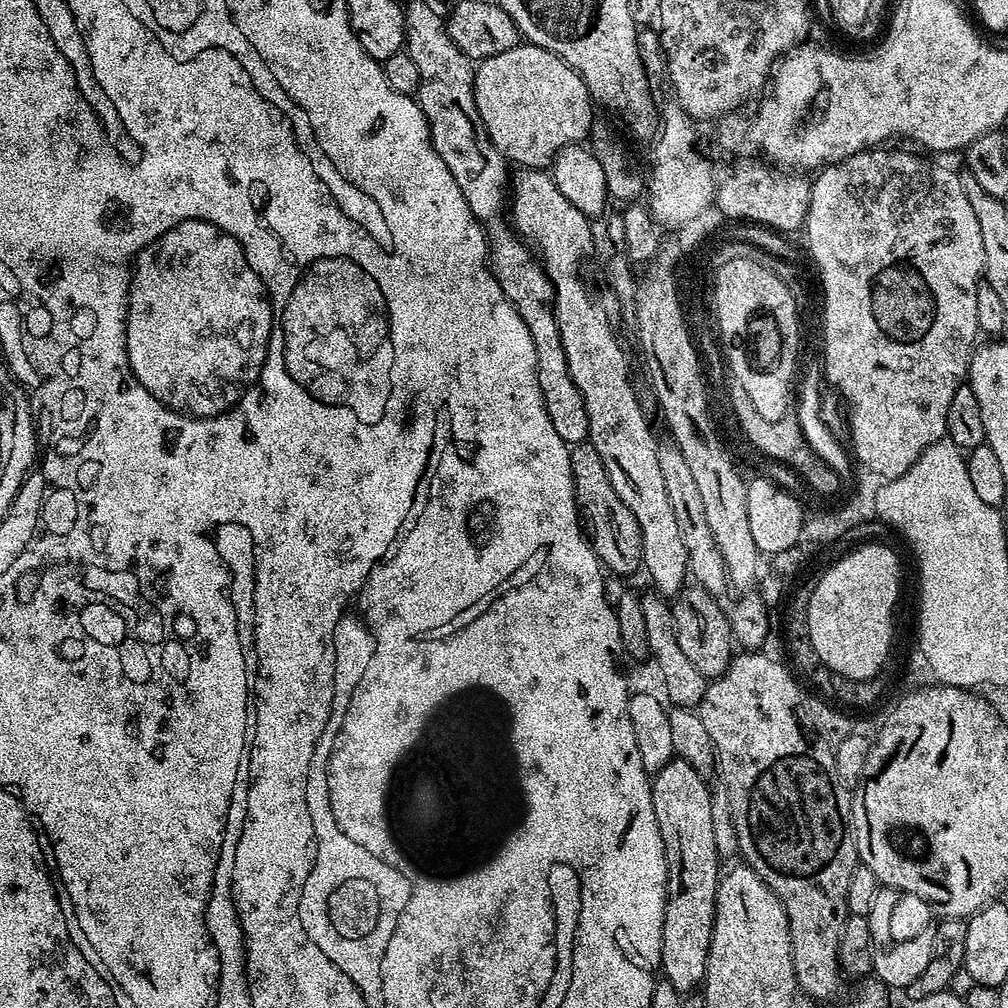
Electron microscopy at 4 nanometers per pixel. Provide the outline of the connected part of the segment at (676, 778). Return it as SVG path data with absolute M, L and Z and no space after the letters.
M674 758L662 770L651 777L654 818L658 818L658 830L662 834L662 846L666 854L668 867L668 901L664 911L662 926L662 950L660 951L660 968L663 979L671 982L682 994L699 989L704 983L706 962L710 950L710 938L714 930L716 913L716 886L722 875L722 858L714 846L714 818L710 818L709 781L690 766L690 762Z

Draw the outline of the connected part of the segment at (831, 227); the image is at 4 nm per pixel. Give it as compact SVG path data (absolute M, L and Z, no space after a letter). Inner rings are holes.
M877 146L866 152L859 152L837 164L830 164L815 173L808 193L808 217L804 220L803 235L808 235L807 253L815 253L827 281L827 338L828 370L823 379L833 389L846 398L848 407L847 429L856 433L856 444L860 456L885 475L896 475L910 470L934 442L945 439L946 414L950 411L950 401L954 390L965 383L968 374L968 361L977 347L978 333L978 284L984 276L984 247L982 230L978 218L974 215L974 206L966 198L966 190L961 173L951 172L944 164L935 164L932 160L923 160L912 152L883 152Z

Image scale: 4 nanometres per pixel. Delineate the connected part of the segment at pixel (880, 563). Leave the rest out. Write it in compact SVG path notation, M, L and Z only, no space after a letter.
M864 544L861 548L853 550L849 556L844 556L816 585L812 588L812 597L806 603L806 615L808 617L808 633L812 643L812 651L815 659L821 665L837 676L844 676L846 679L864 680L881 675L884 663L888 660L888 651L892 648L892 611L896 608L896 599L900 596L900 560L884 544Z

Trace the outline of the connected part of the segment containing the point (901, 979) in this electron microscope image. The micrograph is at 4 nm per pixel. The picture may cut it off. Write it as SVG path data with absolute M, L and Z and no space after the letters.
M881 887L874 898L874 906L868 915L870 938L872 939L872 972L875 979L889 989L906 990L922 970L930 963L930 954L934 954L934 934L936 924L920 924L914 930L900 936L896 934L896 916L900 910L902 894L897 888Z

